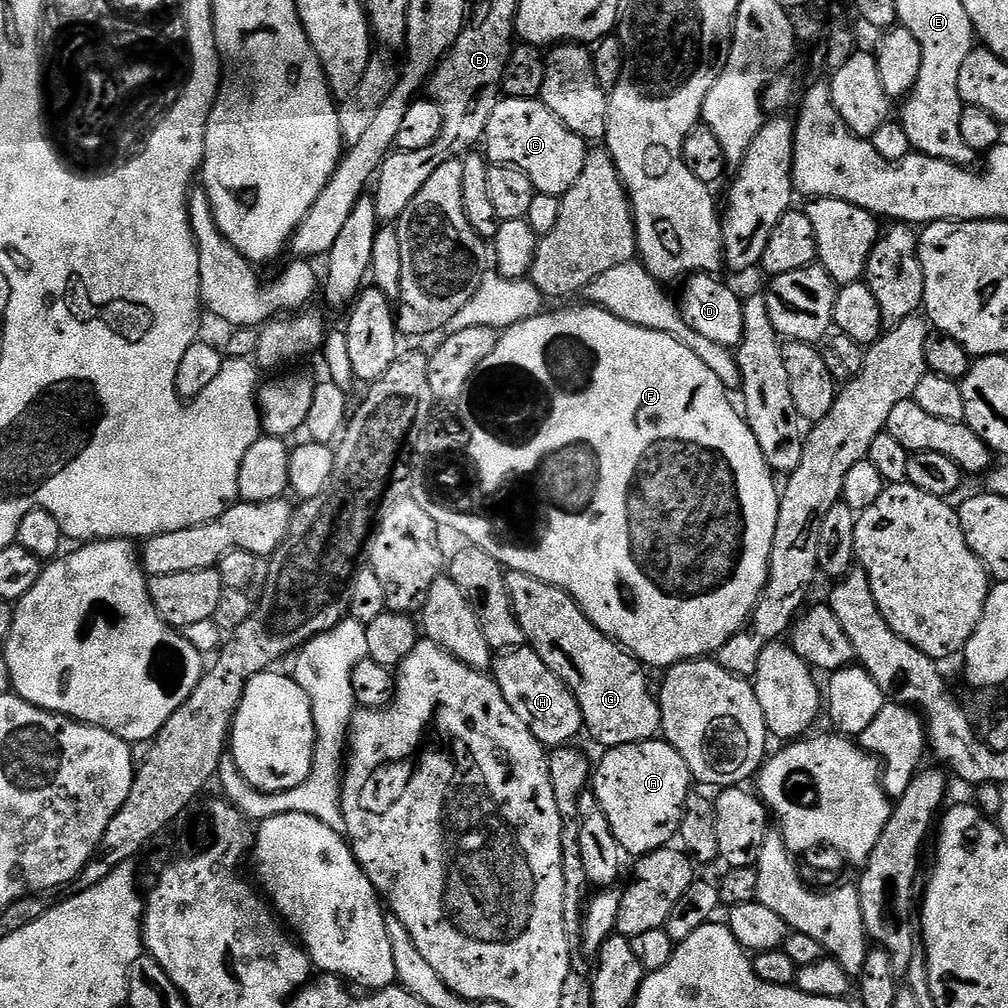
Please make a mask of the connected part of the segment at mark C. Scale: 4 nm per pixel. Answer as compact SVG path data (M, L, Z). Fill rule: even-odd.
M504 96L494 106L494 114L490 114L490 122L484 131L482 148L491 163L514 166L518 170L522 170L522 174L526 174L526 178L530 178L530 182L536 187L537 192L559 197L565 196L570 190L570 186L574 186L574 182L578 182L578 174L582 174L582 166L590 151L589 145L584 139L570 131L558 118L554 118L554 114L544 105L543 100L539 98L527 100L513 96Z

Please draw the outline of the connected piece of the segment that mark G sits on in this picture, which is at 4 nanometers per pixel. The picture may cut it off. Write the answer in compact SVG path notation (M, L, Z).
M512 570L506 575L506 586L527 647L533 648L538 658L542 658L542 662L546 662L546 666L550 666L550 670L554 670L554 674L572 691L582 710L587 735L592 735L598 743L604 744L605 749L654 740L661 735L659 699L654 695L653 689L652 692L648 689L645 669L631 652L621 648L615 640L593 626L575 600L553 584L542 582L525 572Z

